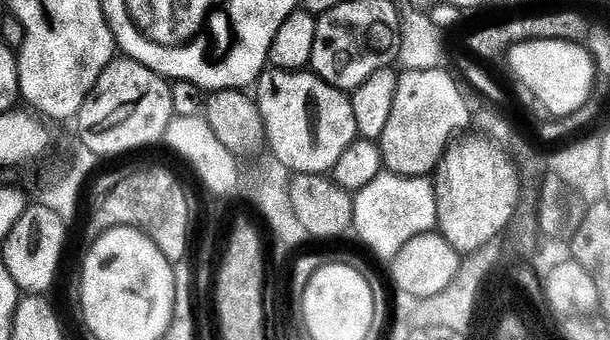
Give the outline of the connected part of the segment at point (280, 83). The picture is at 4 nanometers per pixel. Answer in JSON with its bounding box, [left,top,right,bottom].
[255,69,358,175]

